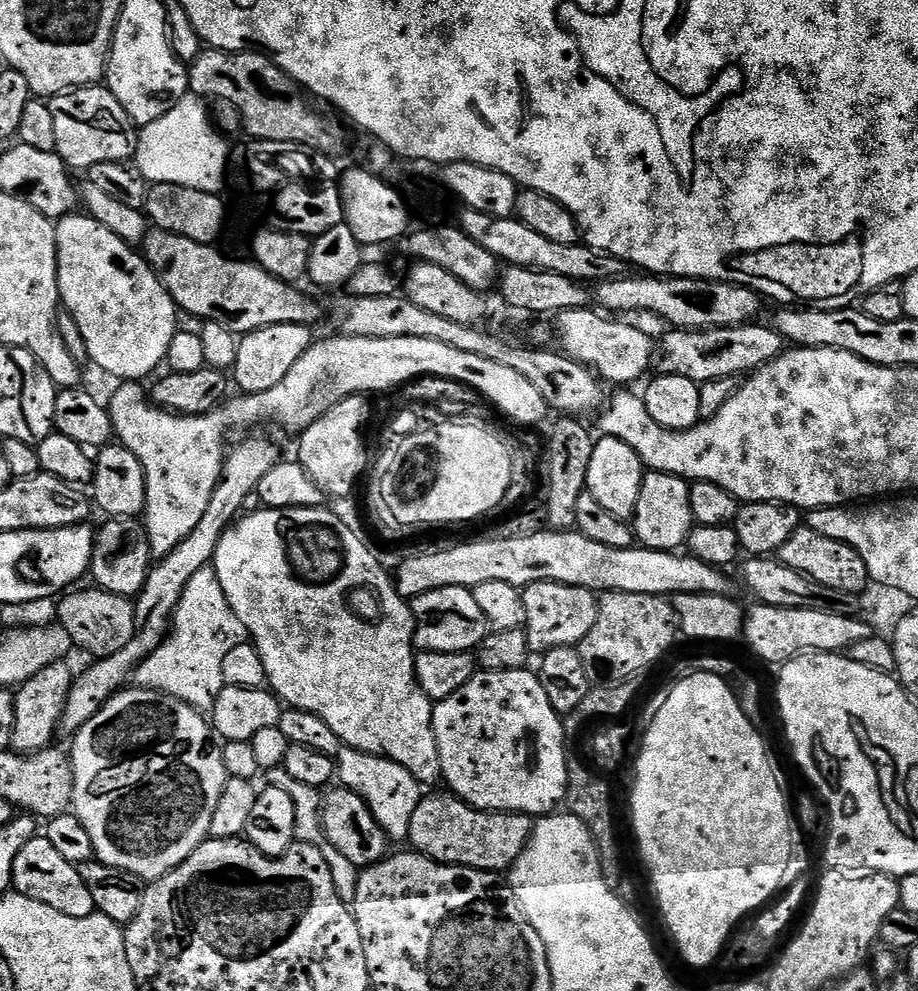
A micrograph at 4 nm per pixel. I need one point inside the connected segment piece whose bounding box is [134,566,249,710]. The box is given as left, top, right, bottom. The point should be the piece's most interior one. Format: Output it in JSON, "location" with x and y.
{"location":[188,664]}

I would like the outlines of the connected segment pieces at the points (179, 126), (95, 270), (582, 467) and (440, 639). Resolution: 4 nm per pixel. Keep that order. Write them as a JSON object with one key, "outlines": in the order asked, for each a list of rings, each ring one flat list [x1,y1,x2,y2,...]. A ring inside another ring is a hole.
{"outlines":[[[187,94,168,113,157,121,139,129,140,141,136,147,134,163,149,185,177,184,190,186,194,190,206,190,217,194,223,193,224,179,230,176,230,156,225,133,214,123,210,112,207,112,205,101,199,96]],[[73,214,63,216,56,224,58,242,58,286,63,307,78,322,86,342,88,359,104,372,117,376,120,382,140,382,168,358,170,338,178,331,178,309,172,295,133,245,122,242,118,234,106,230,93,216]],[[560,418,548,436,544,460,548,463,548,505,542,508,546,524,554,532,570,532,576,528,578,498,587,489,590,457,596,440,588,433,587,423,576,418]],[[450,586,430,590,411,601,412,619,416,622,415,647,421,652,472,652,490,631,486,614,474,602,474,594,466,588]]]}

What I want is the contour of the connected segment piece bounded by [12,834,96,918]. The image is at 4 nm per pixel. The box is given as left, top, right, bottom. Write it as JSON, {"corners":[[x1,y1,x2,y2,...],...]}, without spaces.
{"corners":[[38,834,26,842,22,850,18,850,18,858,14,858,12,888,26,898,34,898,34,902,42,902,50,906,50,910,58,910,58,914,66,914,70,918,86,918,96,912,94,898,90,898,90,890,86,890,86,882,82,882,79,867,66,862,66,858,54,850,54,845,44,834]]}

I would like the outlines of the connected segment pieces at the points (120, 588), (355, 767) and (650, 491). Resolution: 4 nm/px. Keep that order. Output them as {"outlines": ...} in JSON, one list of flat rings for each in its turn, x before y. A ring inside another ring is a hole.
{"outlines":[[[108,518,94,532,90,580,95,587,115,596,139,597,152,571,154,557,148,541,148,532,136,518]],[[341,747,337,761,337,777,341,785,358,794,367,803,375,820,391,841,407,841,410,818,424,795,421,784,404,766,381,756,368,755,355,748]],[[645,471,642,491,638,493,638,506,630,523,635,539,645,548,653,548,659,552,676,552,683,549,694,527,690,510,689,481,674,474]]]}

